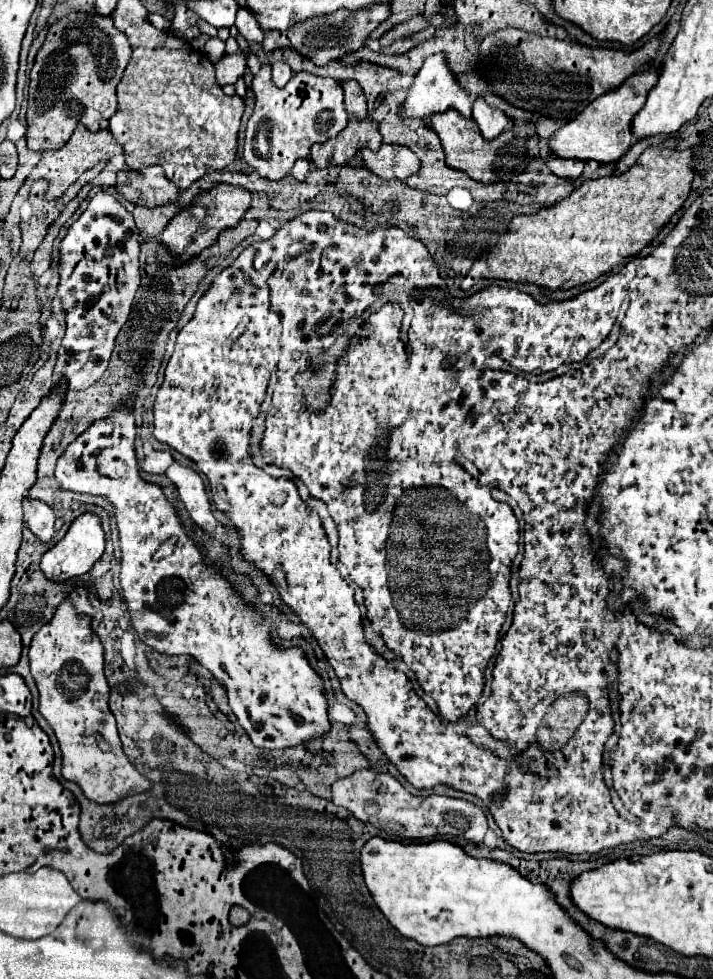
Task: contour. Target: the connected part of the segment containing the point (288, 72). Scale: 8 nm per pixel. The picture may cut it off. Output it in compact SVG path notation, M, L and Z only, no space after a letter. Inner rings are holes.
M282 61L272 63L272 81L276 87L284 87L290 81L290 77L292 77L292 69L286 63Z

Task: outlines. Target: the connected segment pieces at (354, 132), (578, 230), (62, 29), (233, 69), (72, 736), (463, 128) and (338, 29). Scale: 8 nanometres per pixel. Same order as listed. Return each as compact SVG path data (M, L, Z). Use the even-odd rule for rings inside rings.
M350 119L348 127L338 133L338 137L312 145L312 161L316 169L324 169L330 165L344 165L348 163L362 147L370 147L376 151L382 145L382 135L378 133L378 125L370 119L364 119L358 123L356 119Z
M648 147L636 161L632 169L620 175L588 179L566 199L554 203L552 207L540 209L532 215L514 217L508 225L508 231L496 241L488 255L480 257L468 277L478 279L504 279L504 281L520 281L534 283L546 289L570 289L576 285L584 285L594 281L596 277L608 273L616 263L626 257L638 255L646 245L654 241L660 229L672 219L672 215L682 207L684 199L690 193L692 169L690 169L692 151L676 151L676 149L658 149Z
M66 15L58 19L46 35L30 73L26 143L32 151L56 151L66 145L78 123L98 131L118 107L116 85L128 65L132 49L110 17Z
M239 48L236 53L224 55L218 63L216 63L216 79L218 83L226 85L226 83L236 83L240 77L246 75L246 60L244 52Z
M64 601L54 619L34 635L28 657L40 691L40 713L54 729L62 749L62 771L74 773L64 779L80 785L84 795L100 805L150 791L152 783L136 771L122 751L116 721L108 709L110 687L104 677L104 647L90 629L90 621L78 617L72 603ZM90 735L100 735L112 747L98 747L96 739L94 743L88 739ZM88 771L92 771L92 777L86 777Z
M444 111L432 115L430 127L440 137L440 145L446 153L446 165L464 171L470 179L480 183L510 181L512 177L520 175L526 163L532 161L532 155L538 153L538 137L532 125L514 123L514 131L504 131L498 139L484 141L472 119L464 119L458 111Z
M370 7L364 11L334 11L332 15L318 15L316 19L306 19L304 23L296 23L296 27L290 27L288 31L266 31L264 37L264 51L276 51L276 49L294 49L296 53L308 57L316 65L326 65L330 61L340 61L342 57L356 53L364 47L370 33L392 13L388 7Z

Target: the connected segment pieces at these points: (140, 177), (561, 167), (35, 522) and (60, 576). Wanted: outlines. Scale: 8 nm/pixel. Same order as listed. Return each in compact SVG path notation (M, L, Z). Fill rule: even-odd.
M148 167L140 171L120 171L118 173L118 193L122 193L128 201L144 207L160 207L164 203L172 203L180 197L180 187L166 179L160 167Z
M552 157L548 161L548 167L554 175L562 177L562 179L578 179L584 171L584 163L580 159L558 159Z
M32 501L32 507L34 507L34 517L28 519L28 529L40 541L50 541L54 537L54 513L48 511L48 505L40 501Z
M84 513L70 525L68 533L50 551L44 553L44 557L40 559L40 569L44 571L44 575L48 579L52 579L56 583L80 577L80 575L88 573L94 567L94 563L102 557L104 543L106 543L106 539L104 539L104 531L102 531L98 515Z

